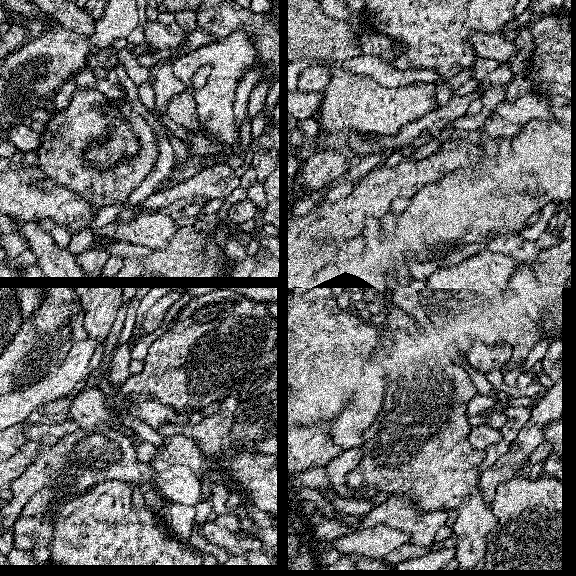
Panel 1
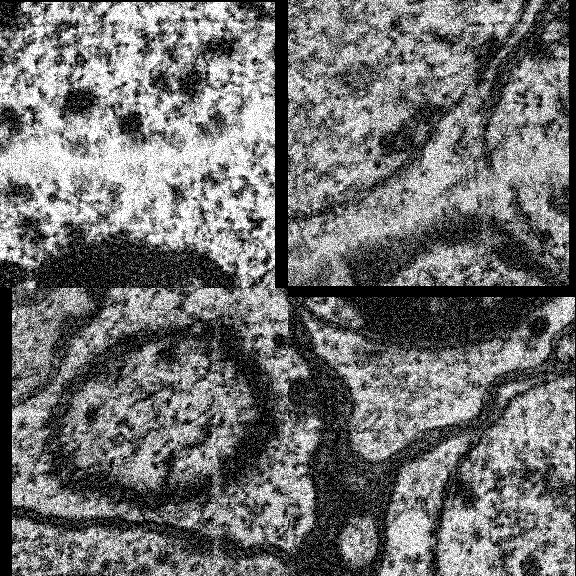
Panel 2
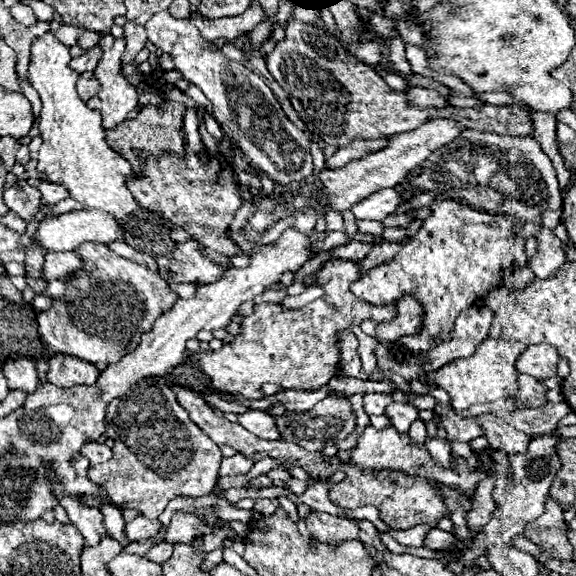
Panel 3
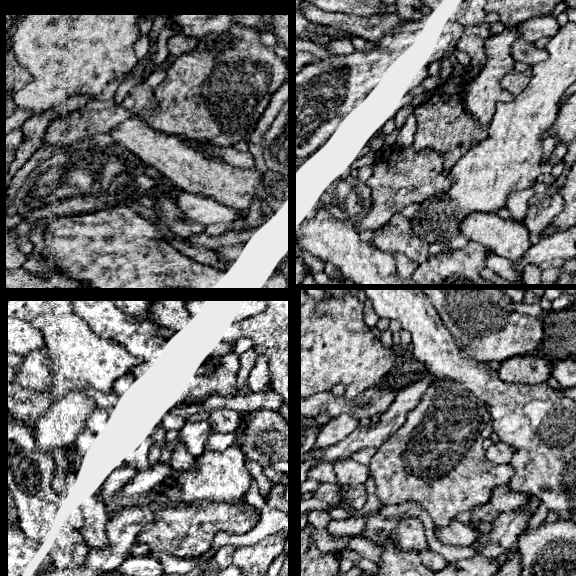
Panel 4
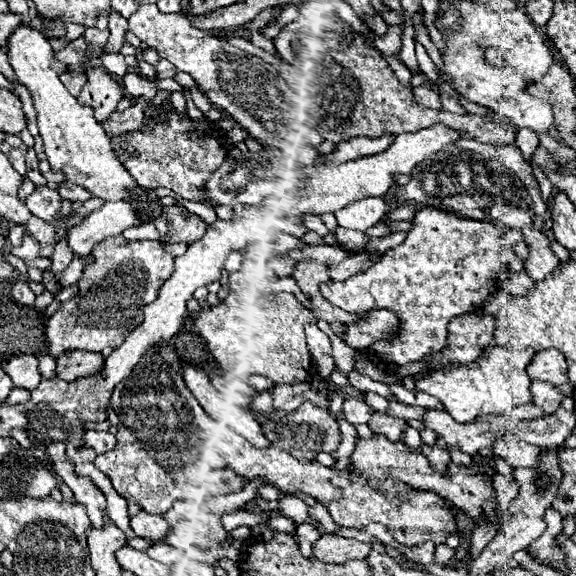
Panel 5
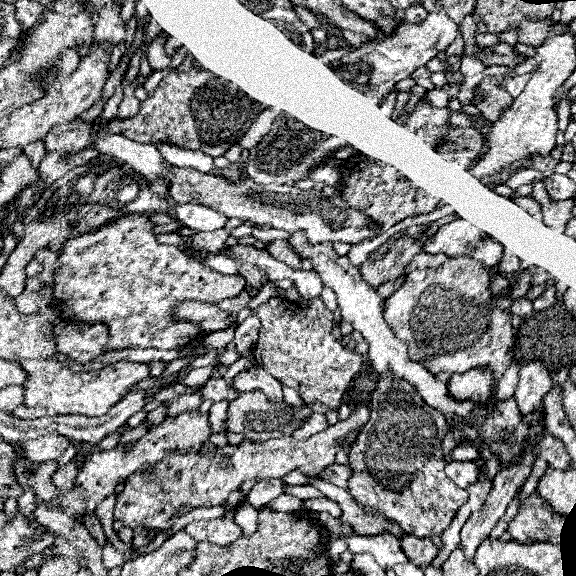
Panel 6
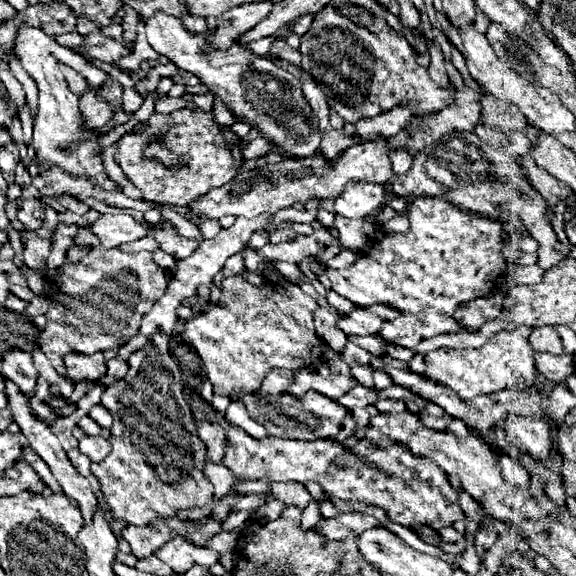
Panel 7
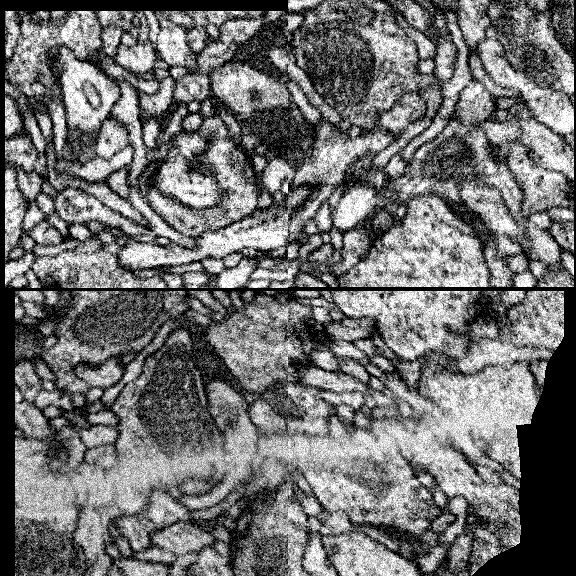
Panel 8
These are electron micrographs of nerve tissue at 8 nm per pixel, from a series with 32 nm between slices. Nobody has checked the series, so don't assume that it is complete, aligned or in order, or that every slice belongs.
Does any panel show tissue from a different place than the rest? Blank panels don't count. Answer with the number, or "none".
2

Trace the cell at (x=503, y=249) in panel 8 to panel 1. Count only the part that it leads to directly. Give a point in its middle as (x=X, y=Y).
(x=23, y=526)

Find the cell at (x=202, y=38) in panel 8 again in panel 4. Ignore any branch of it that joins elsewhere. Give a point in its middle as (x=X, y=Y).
(x=410, y=8)

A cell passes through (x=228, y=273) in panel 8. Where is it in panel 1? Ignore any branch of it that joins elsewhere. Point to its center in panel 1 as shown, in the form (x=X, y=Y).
(x=61, y=271)

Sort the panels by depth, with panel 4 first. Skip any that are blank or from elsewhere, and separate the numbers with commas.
4, 3, 5, 6, 7, 1, 8

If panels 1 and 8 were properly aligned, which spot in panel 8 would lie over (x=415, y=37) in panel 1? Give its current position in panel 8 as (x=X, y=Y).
(x=439, y=319)

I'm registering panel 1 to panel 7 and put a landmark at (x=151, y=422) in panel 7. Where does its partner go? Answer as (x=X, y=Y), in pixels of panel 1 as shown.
(x=423, y=410)

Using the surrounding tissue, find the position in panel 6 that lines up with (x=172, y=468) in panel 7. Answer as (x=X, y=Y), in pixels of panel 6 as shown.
(x=387, y=475)

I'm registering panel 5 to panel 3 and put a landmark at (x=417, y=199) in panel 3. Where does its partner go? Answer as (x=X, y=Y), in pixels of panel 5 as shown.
(x=406, y=208)

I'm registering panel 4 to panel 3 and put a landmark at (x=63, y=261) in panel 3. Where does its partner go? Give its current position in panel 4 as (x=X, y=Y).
(x=504, y=267)

